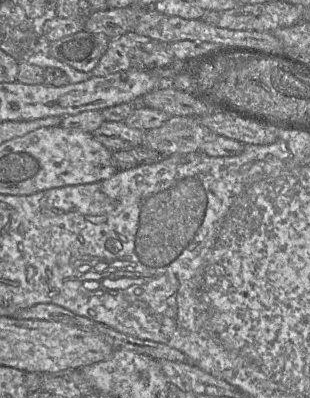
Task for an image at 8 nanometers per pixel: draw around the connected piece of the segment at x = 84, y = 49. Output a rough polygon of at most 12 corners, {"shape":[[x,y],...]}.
{"shape":[[81,30],[49,43],[57,60],[90,73],[110,39]]}

